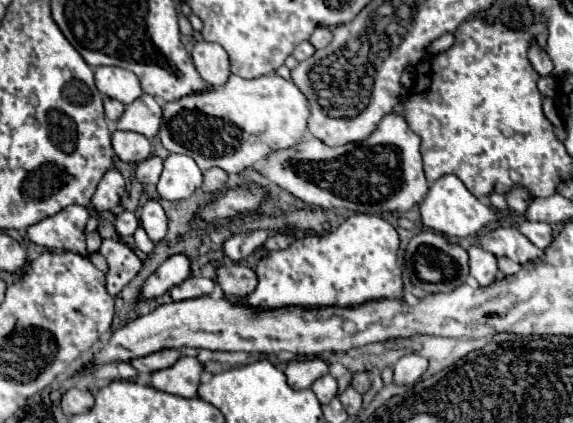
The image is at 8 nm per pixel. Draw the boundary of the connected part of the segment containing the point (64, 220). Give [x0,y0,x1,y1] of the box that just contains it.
[27,205,90,256]

